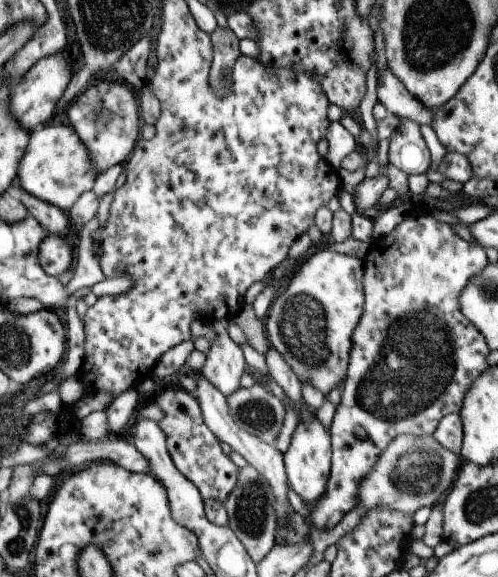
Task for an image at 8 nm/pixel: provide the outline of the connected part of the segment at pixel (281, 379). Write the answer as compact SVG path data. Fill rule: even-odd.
M267 344L264 352L264 360L267 366L267 372L273 382L283 390L285 396L291 402L303 402L300 393L300 380L297 375L290 369L285 359L271 346Z

